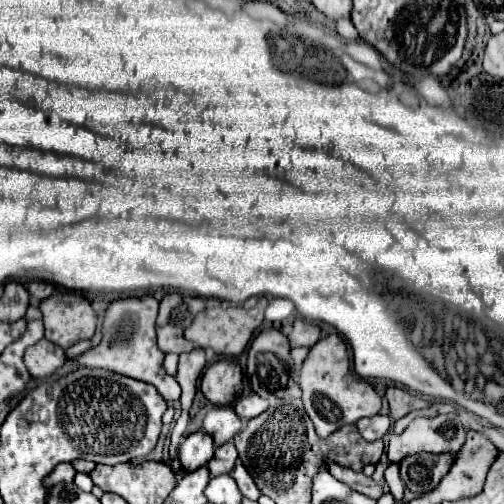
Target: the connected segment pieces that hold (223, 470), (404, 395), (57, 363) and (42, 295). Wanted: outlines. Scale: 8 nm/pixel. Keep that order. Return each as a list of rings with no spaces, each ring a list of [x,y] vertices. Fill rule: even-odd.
[[[233,442],[223,444],[215,450],[215,456],[209,460],[207,468],[211,470],[211,476],[219,476],[219,474],[229,474],[235,466],[237,460],[237,448]]]
[[[389,386],[385,398],[389,402],[389,410],[391,410],[389,418],[391,420],[399,420],[399,418],[403,418],[405,414],[409,414],[413,410],[421,410],[421,408],[427,408],[429,406],[429,402],[423,400],[421,396],[409,394],[407,390],[397,388],[397,386]]]
[[[39,340],[37,344],[33,344],[31,348],[27,348],[25,352],[25,364],[31,372],[31,376],[35,378],[43,378],[43,376],[51,376],[57,368],[61,368],[65,362],[65,352],[49,342],[49,340]]]
[[[29,282],[27,290],[29,290],[29,294],[31,294],[33,298],[37,298],[37,300],[45,300],[45,298],[49,298],[49,296],[53,294],[55,288],[53,288],[51,284],[45,284],[45,282]]]

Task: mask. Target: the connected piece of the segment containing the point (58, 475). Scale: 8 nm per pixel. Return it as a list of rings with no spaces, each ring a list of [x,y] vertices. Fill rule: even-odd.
[[[69,462],[59,463],[59,466],[51,472],[49,478],[45,478],[45,486],[54,486],[55,484],[64,482],[72,483],[76,475],[76,470]]]

